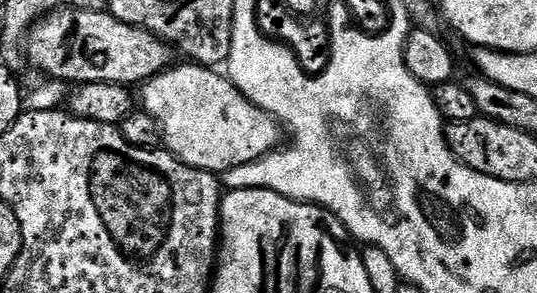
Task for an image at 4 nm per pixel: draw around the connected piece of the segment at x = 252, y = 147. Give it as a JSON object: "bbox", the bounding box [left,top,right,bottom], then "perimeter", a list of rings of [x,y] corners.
{"bbox":[141,62,284,174],"perimeter":[[[194,62],[182,63],[176,63],[159,72],[141,88],[142,111],[149,113],[158,122],[162,143],[171,155],[194,168],[222,174],[237,166],[254,164],[256,160],[262,160],[264,156],[276,151],[284,143],[284,125],[253,102],[249,102],[249,98],[245,98],[245,94],[241,94],[241,90],[237,90],[237,86],[222,71],[205,68]]]}

